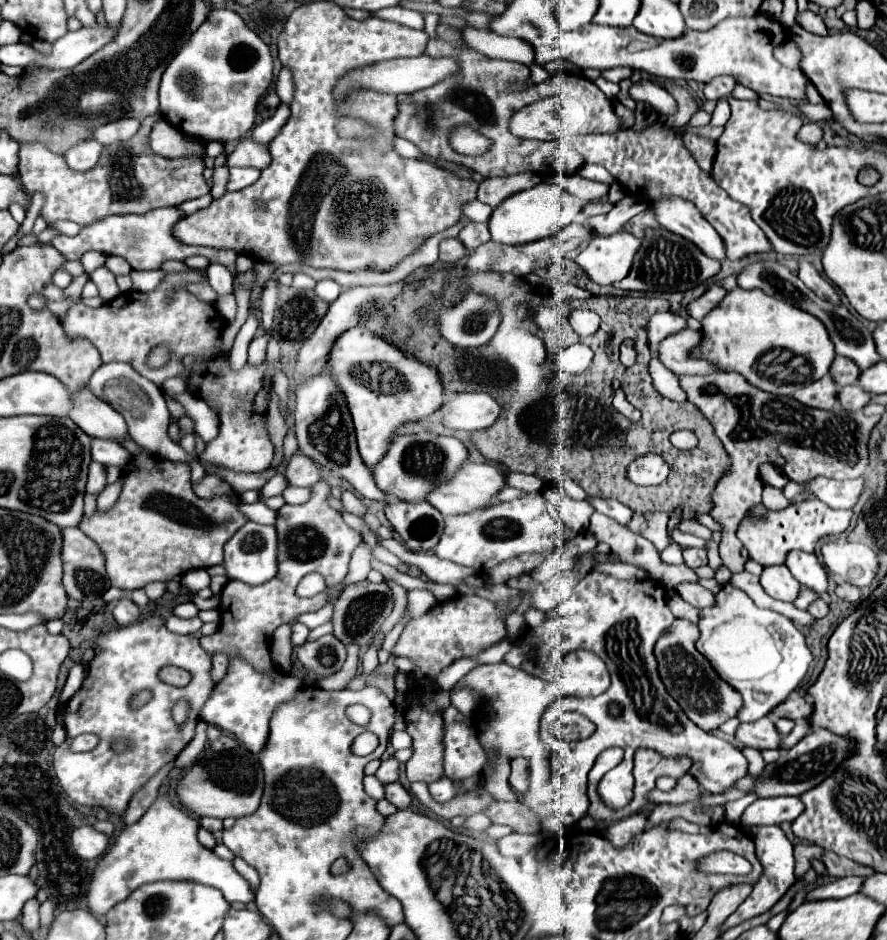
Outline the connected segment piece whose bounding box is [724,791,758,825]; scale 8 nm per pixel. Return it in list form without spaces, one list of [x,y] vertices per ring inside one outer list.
[[[750,791],[740,799],[726,803],[724,805],[724,821],[728,822],[729,824],[739,824],[740,817],[743,814],[744,810],[756,799],[758,799],[757,794],[754,791]]]

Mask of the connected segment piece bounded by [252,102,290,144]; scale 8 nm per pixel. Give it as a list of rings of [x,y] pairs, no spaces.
[[[280,102],[276,114],[274,114],[270,120],[266,120],[266,122],[254,126],[254,130],[252,130],[252,140],[258,142],[258,144],[268,144],[268,142],[280,132],[280,128],[282,128],[282,124],[286,122],[288,116],[290,116],[288,104]]]

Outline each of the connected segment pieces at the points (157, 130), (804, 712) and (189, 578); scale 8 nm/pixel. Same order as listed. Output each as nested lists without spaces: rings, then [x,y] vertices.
[[[160,118],[152,128],[150,148],[164,158],[204,158],[204,146],[200,142],[186,140],[164,118]]]
[[[794,694],[786,702],[776,706],[770,716],[772,718],[790,718],[790,720],[798,722],[798,720],[808,718],[810,714],[812,714],[812,704],[806,698],[802,698],[800,694]]]
[[[190,570],[190,572],[186,572],[182,576],[182,584],[188,586],[190,590],[198,592],[198,590],[210,586],[210,576],[208,576],[206,570]]]

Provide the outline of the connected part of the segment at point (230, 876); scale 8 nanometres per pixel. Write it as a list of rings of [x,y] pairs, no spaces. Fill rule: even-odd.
[[[206,722],[198,724],[196,736],[194,740],[186,746],[186,750],[176,758],[174,768],[170,770],[168,778],[162,782],[160,792],[156,802],[148,808],[148,812],[132,826],[126,826],[122,830],[122,834],[116,838],[116,842],[108,848],[108,852],[100,858],[94,874],[92,874],[92,882],[90,882],[90,890],[86,894],[88,898],[88,910],[92,914],[96,914],[98,918],[102,918],[112,906],[116,906],[118,902],[126,900],[138,886],[148,884],[148,882],[158,882],[158,880],[186,880],[186,882],[198,882],[210,888],[218,888],[224,898],[228,902],[254,902],[256,894],[250,888],[250,884],[234,870],[232,862],[218,858],[212,850],[204,848],[198,838],[198,820],[192,818],[182,804],[176,802],[176,798],[172,798],[170,794],[170,784],[172,780],[176,780],[188,766],[192,766],[200,752],[206,746]]]

